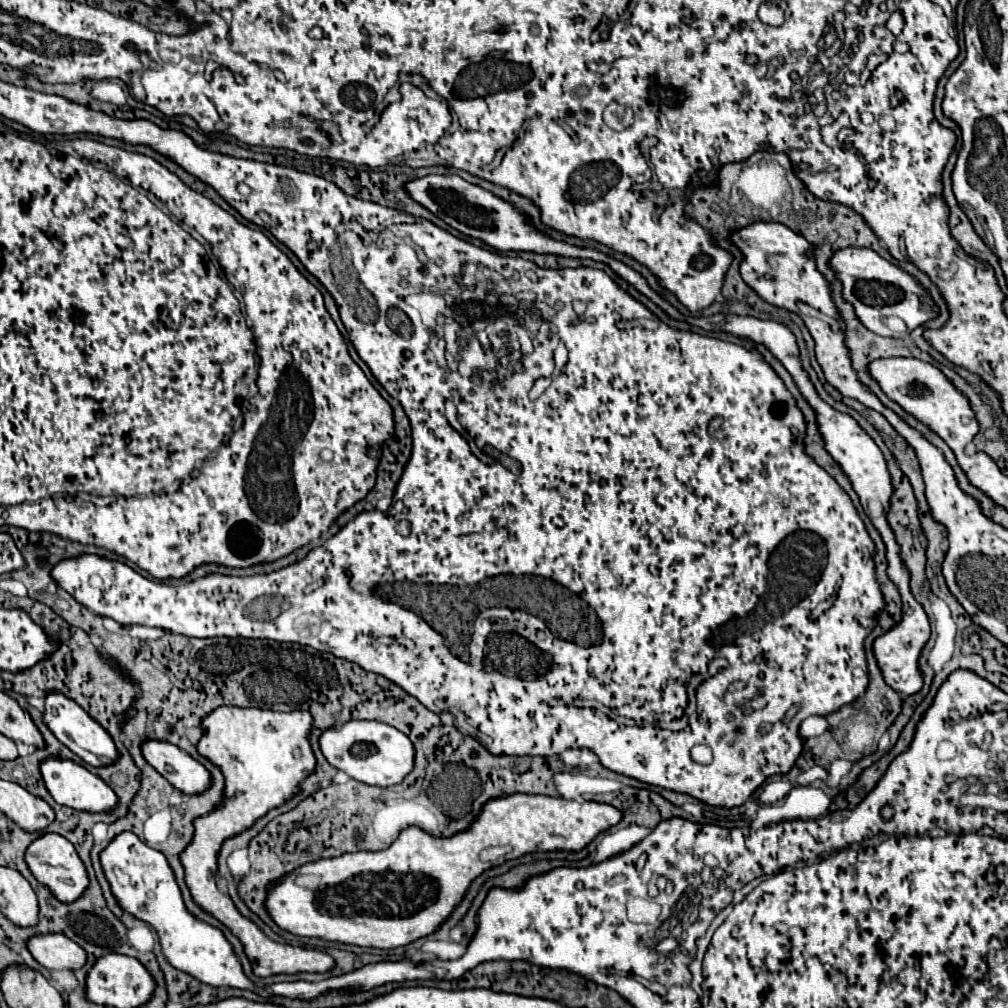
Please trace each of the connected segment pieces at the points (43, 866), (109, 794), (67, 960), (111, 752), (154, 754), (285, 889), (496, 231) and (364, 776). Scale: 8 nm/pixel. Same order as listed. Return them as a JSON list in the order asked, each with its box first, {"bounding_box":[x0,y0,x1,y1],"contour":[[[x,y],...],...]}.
[{"bounding_box":[26,833,90,903],"contour":[[[46,833],[46,835],[40,835],[38,841],[34,841],[28,851],[26,851],[26,863],[32,871],[32,875],[38,879],[38,883],[46,885],[50,889],[50,893],[54,893],[54,897],[62,903],[74,903],[78,901],[84,891],[88,889],[90,881],[88,881],[88,873],[86,873],[86,867],[82,863],[82,859],[78,857],[74,845],[56,835],[56,833]]]},{"bounding_box":[42,759,118,813],"contour":[[[46,759],[42,765],[42,777],[46,783],[46,789],[54,797],[56,803],[76,809],[76,811],[86,811],[86,813],[110,813],[118,805],[116,793],[96,775],[92,775],[86,767],[68,761],[68,759]]]},{"bounding_box":[28,933,86,969],"contour":[[[60,933],[38,935],[28,941],[32,957],[46,969],[82,969],[86,965],[86,951]]]},{"bounding_box":[44,691,118,767],"contour":[[[56,691],[46,695],[44,721],[50,727],[50,731],[58,737],[58,741],[62,741],[70,751],[74,751],[88,765],[104,767],[104,765],[112,765],[118,759],[116,745],[114,745],[112,737],[108,735],[108,731],[100,723],[96,723],[76,701],[68,699],[66,695],[56,693]]]},{"bounding_box":[142,739,212,793],"contour":[[[150,739],[144,741],[142,753],[144,759],[178,791],[204,793],[210,787],[212,777],[208,769],[176,745]]]},{"bounding_box":[266,795,622,949],"contour":[[[508,795],[492,799],[486,803],[480,819],[464,833],[458,833],[448,839],[436,839],[424,833],[418,827],[408,827],[400,837],[384,851],[358,851],[344,853],[334,859],[320,859],[306,863],[294,873],[282,877],[274,887],[268,887],[266,907],[272,919],[292,935],[298,937],[318,937],[326,941],[336,941],[344,945],[374,947],[374,949],[396,949],[408,945],[416,939],[436,933],[444,921],[452,915],[458,903],[464,899],[472,881],[492,869],[490,863],[480,861],[480,853],[488,847],[512,847],[512,859],[536,851],[582,851],[598,833],[610,829],[622,819],[622,811],[594,801],[574,801],[562,797],[544,797],[544,795]]]},{"bounding_box":[406,175,644,279],"contour":[[[428,175],[422,179],[410,181],[406,185],[406,189],[414,201],[424,205],[428,211],[432,211],[436,217],[440,217],[448,225],[452,225],[456,231],[470,235],[474,239],[480,239],[494,249],[500,249],[500,251],[532,251],[532,253],[544,253],[544,255],[552,253],[552,255],[564,255],[564,257],[588,257],[594,261],[608,263],[624,279],[644,279],[638,271],[634,271],[626,265],[616,265],[608,257],[602,257],[602,253],[586,251],[582,247],[570,245],[566,241],[556,241],[544,233],[536,231],[534,225],[528,221],[528,217],[522,215],[510,201],[504,201],[504,199],[496,197],[494,193],[464,181],[458,175]]]},{"bounding_box":[320,721,416,785],"contour":[[[348,721],[340,731],[332,727],[322,733],[320,747],[332,767],[366,785],[398,785],[414,769],[416,751],[412,741],[402,731],[380,721]]]}]

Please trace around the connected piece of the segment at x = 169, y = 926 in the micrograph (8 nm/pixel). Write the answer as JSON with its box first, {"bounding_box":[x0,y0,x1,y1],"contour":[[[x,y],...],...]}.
{"bounding_box":[100,833,253,990],"contour":[[[134,833],[118,835],[100,855],[106,879],[110,881],[112,893],[118,903],[132,913],[134,917],[150,923],[158,937],[162,951],[170,965],[176,969],[190,973],[198,981],[212,987],[238,987],[243,990],[253,990],[252,981],[244,975],[242,963],[236,957],[232,945],[224,937],[224,933],[200,919],[196,919],[184,905],[180,887],[176,883],[174,871],[170,869],[166,857],[142,843]]]}

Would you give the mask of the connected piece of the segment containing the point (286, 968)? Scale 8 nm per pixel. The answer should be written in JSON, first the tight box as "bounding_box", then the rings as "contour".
{"bounding_box":[180,707,336,977],"contour":[[[218,707],[214,709],[210,715],[204,717],[202,721],[202,727],[206,729],[206,733],[202,735],[200,743],[198,743],[198,751],[200,755],[208,757],[214,765],[218,765],[224,773],[224,779],[226,779],[226,799],[224,799],[224,805],[218,807],[214,813],[206,815],[206,817],[198,817],[194,821],[194,827],[196,827],[196,835],[192,839],[192,843],[186,847],[186,851],[180,855],[180,861],[184,865],[184,871],[186,871],[186,885],[192,893],[192,899],[208,913],[212,913],[218,921],[222,921],[244,945],[244,951],[248,955],[248,959],[252,961],[252,967],[254,967],[254,973],[258,977],[268,977],[268,975],[278,975],[278,973],[328,973],[336,967],[336,961],[328,955],[328,953],[322,953],[322,951],[316,951],[316,949],[304,949],[304,947],[292,947],[292,945],[286,945],[286,943],[276,943],[272,939],[268,939],[262,929],[258,929],[258,925],[244,917],[234,901],[230,899],[228,893],[220,893],[218,887],[216,887],[216,873],[218,873],[218,853],[220,853],[220,847],[226,839],[234,837],[234,835],[240,835],[244,833],[246,829],[250,829],[260,817],[264,817],[268,811],[276,809],[276,807],[282,807],[288,799],[296,797],[300,791],[302,791],[302,783],[304,779],[314,773],[316,769],[316,757],[314,757],[314,751],[310,747],[310,731],[312,731],[312,717],[308,711],[290,711],[290,713],[278,713],[278,711],[270,711],[270,709],[258,709],[258,707],[252,707],[252,709],[240,709],[240,707]]]}

